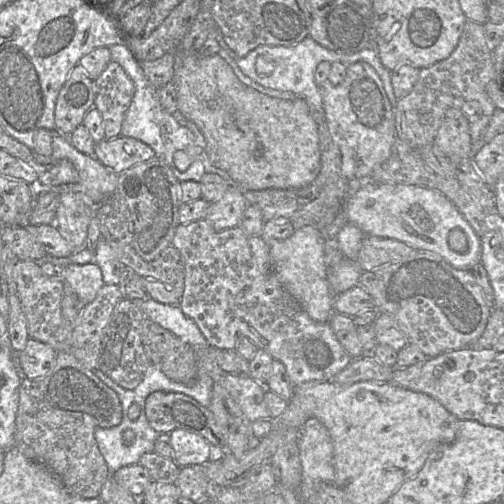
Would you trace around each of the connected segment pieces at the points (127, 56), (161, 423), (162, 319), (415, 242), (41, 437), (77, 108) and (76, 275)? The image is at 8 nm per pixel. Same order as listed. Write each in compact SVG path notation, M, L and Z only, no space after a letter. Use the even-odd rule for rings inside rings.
M125 42L112 45L109 47L109 50L112 60L123 68L135 86L133 98L121 126L121 136L135 138L150 146L156 156L165 162L180 182L194 181L200 183L203 175L206 173L204 151L203 157L197 157L185 171L180 171L173 161L175 151L195 145L195 135L188 128L181 126L174 119L173 115L161 106L157 97L157 89L152 86L142 70L141 62L136 59Z
M165 391L153 392L145 401L144 413L149 425L159 434L169 434L173 430L186 430L202 436L212 446L216 446L222 451L227 449L223 428L217 424L213 413L208 407L185 394Z
M153 299L137 303L149 320L195 347L207 347L208 343L197 324L183 313L179 305L163 304Z
M365 181L353 195L347 197L340 210L346 214L347 223L357 226L367 236L391 238L404 242L416 251L434 252L460 270L471 271L481 263L479 236L455 205L433 189ZM454 229L466 234L469 246L467 252L460 253L451 248L449 234Z
M58 351L56 364L50 373L35 380L23 377L21 381L13 447L55 473L73 497L99 498L111 473L99 451L94 432L97 428L115 427L121 419L122 409L117 394L73 355Z
M77 65L61 88L55 107L55 128L69 136L94 107L94 80Z
M95 263L69 265L65 268L63 281L85 304L93 301L105 284L101 269Z

